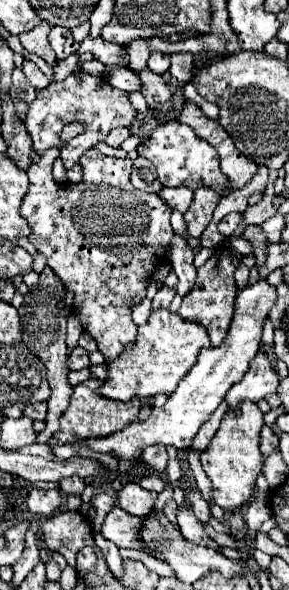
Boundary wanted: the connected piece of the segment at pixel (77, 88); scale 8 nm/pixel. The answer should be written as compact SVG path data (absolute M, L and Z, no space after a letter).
M74 72L68 78L64 78L62 82L52 82L50 86L36 90L36 100L28 104L24 124L26 124L26 130L30 132L32 140L34 140L34 150L38 154L42 154L44 150L48 150L52 146L62 144L60 142L60 130L66 122L82 120L84 124L88 124L88 130L82 136L76 136L74 140L66 142L64 168L70 170L84 150L106 140L108 130L112 130L116 126L132 124L136 120L136 116L138 116L138 112L130 104L128 94L110 86L104 76L90 76L86 72Z

